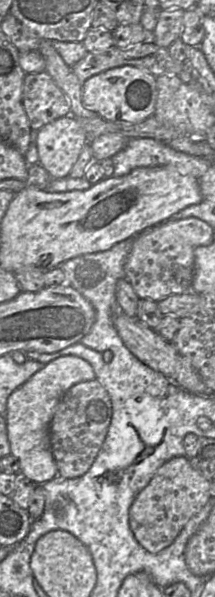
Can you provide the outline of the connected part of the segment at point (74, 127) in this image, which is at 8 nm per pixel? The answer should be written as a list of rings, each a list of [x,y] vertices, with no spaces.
[[[61,117],[38,130],[39,163],[52,178],[66,178],[86,143],[84,129],[76,117]]]

